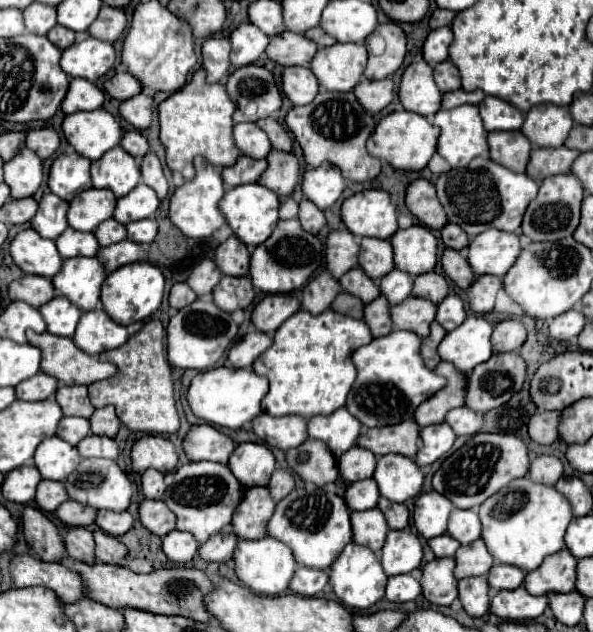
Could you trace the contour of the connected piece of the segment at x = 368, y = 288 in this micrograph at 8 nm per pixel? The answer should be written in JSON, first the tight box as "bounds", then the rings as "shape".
{"bounds":[339,266,379,304],"shape":[[[359,266],[351,268],[345,276],[341,276],[339,284],[341,284],[343,292],[349,292],[349,294],[361,298],[361,302],[365,302],[365,304],[379,296],[377,284],[373,280],[369,280],[369,276],[365,276],[365,272],[361,272]]]}

